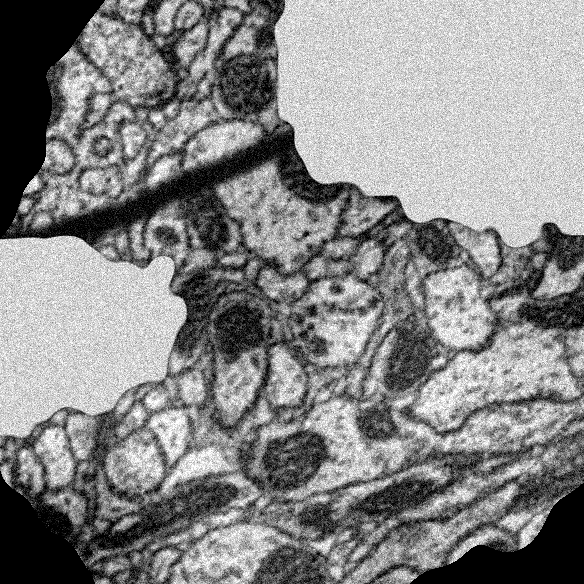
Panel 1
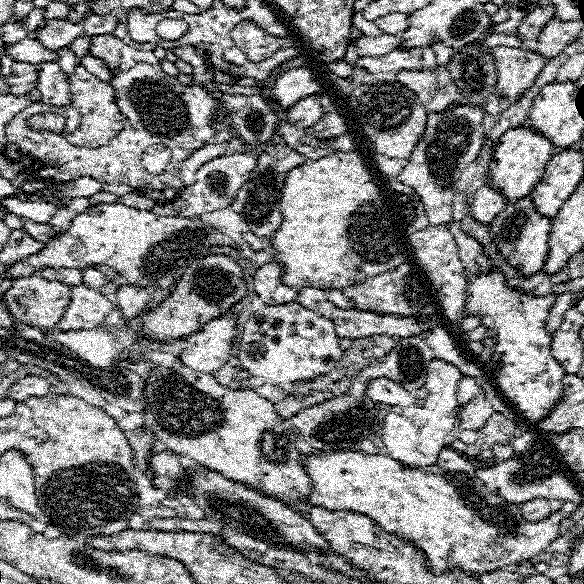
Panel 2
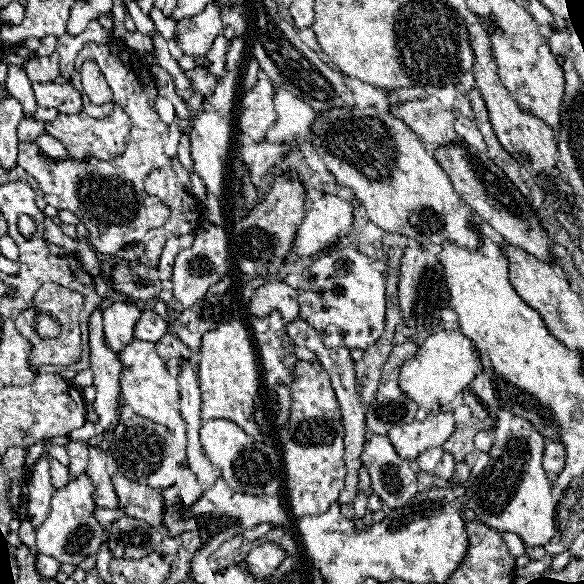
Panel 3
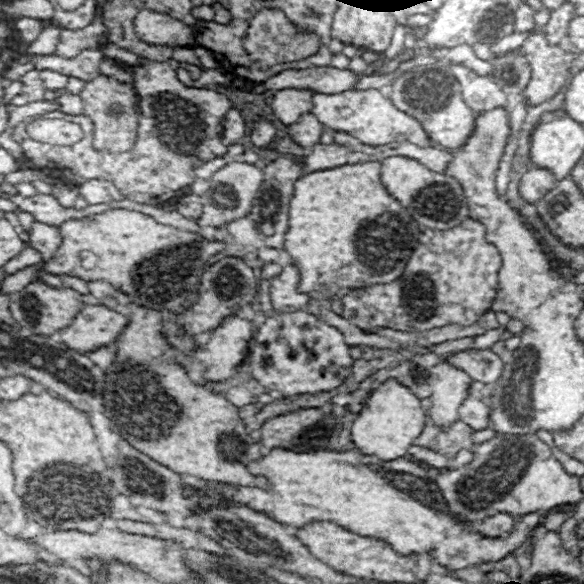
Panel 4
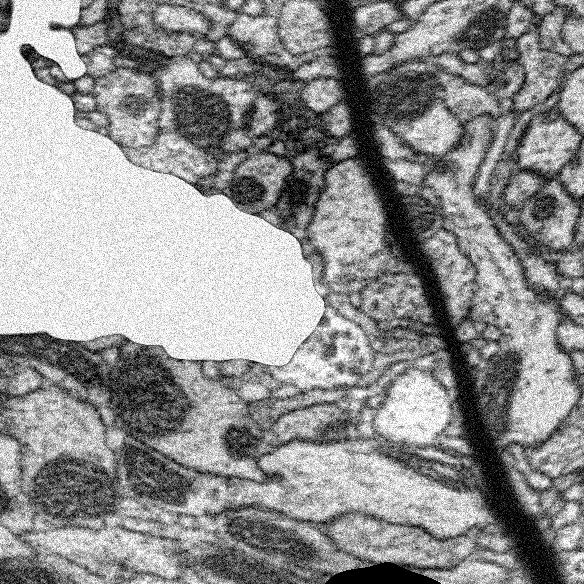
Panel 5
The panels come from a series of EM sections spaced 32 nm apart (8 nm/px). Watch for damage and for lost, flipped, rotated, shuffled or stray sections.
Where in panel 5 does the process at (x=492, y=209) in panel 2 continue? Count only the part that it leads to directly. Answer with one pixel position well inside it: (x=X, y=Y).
(x=523, y=186)

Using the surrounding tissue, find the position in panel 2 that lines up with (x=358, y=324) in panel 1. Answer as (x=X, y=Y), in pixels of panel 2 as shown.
(x=300, y=362)

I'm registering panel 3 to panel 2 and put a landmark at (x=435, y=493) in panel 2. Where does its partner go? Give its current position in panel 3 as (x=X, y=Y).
(x=513, y=368)

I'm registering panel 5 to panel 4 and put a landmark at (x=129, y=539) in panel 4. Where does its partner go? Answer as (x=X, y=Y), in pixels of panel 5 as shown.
(x=136, y=537)

